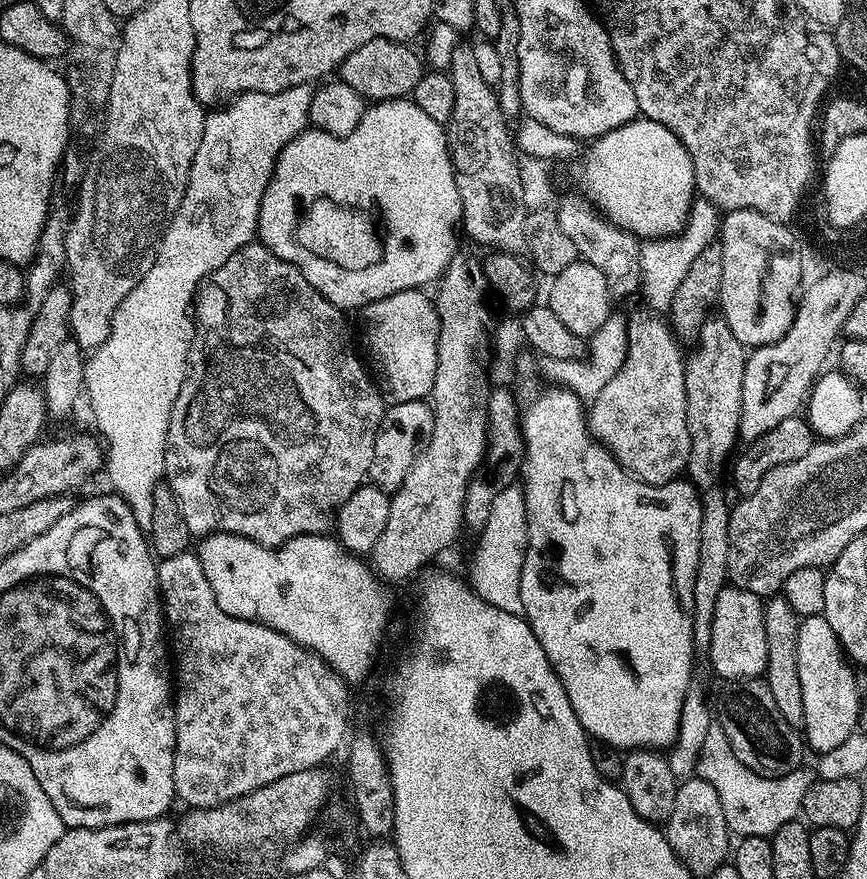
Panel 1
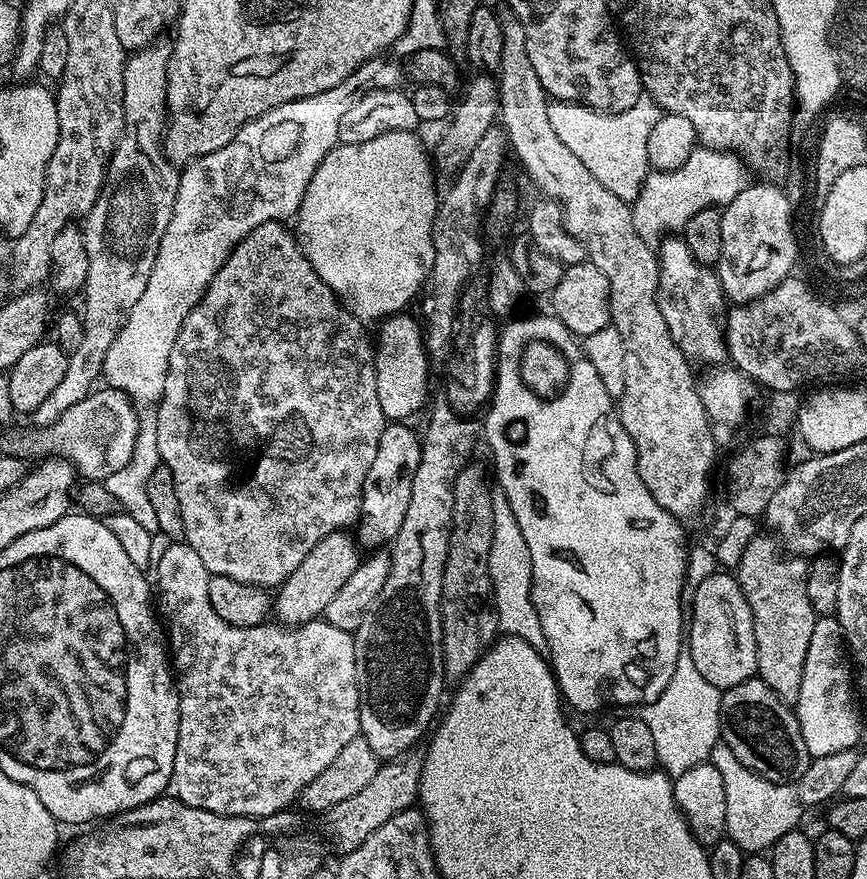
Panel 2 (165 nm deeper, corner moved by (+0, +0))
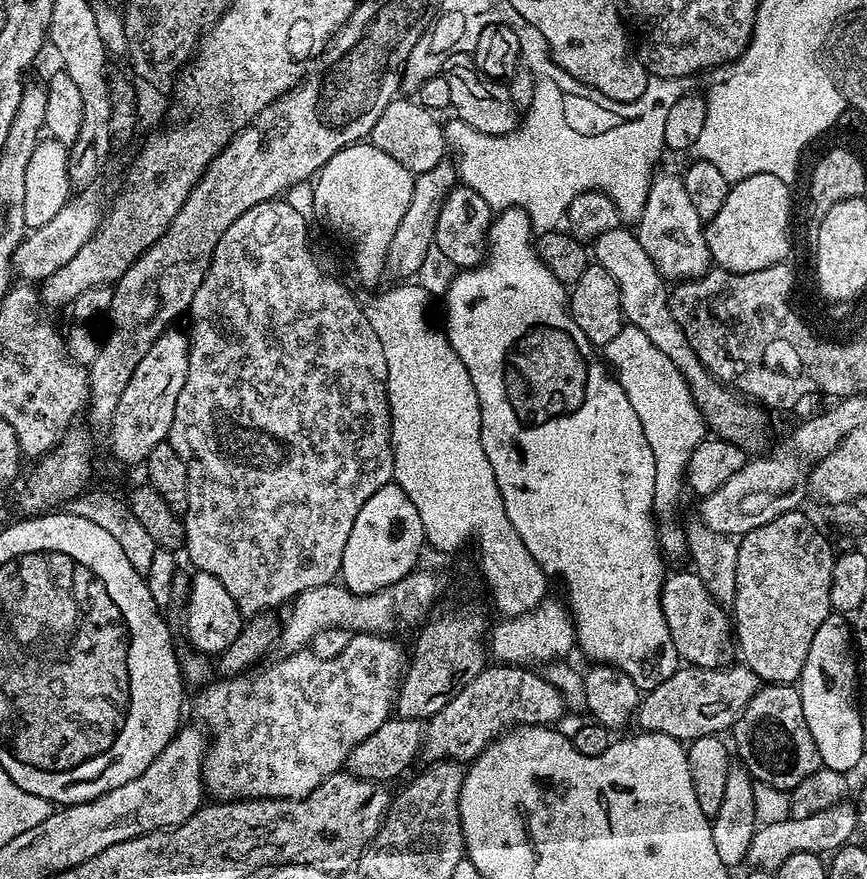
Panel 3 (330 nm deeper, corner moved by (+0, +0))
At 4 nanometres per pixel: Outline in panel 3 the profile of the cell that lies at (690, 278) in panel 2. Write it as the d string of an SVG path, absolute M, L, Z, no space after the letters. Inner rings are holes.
M679 175L660 176L649 183L644 207L640 209L635 234L641 240L642 250L650 254L654 266L665 278L695 278L704 275L710 268L708 237L705 221L698 218L698 210L686 194L686 186Z

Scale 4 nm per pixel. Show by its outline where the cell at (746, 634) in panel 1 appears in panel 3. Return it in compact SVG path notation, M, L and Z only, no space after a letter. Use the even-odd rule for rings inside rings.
M695 571L665 575L660 601L666 626L670 626L670 638L674 638L674 646L685 665L694 668L723 668L733 663L733 621L725 605L719 604L710 590L706 590L702 578L698 578Z

